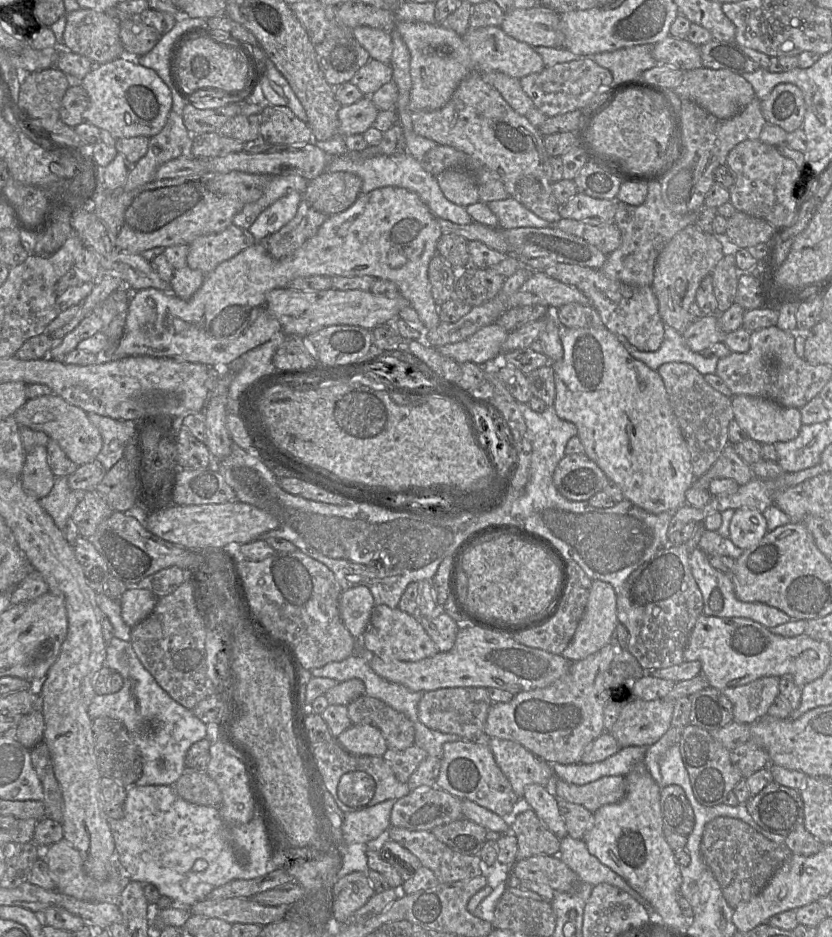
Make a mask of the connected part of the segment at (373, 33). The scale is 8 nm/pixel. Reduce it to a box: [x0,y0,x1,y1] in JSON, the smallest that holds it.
[352,26,392,64]

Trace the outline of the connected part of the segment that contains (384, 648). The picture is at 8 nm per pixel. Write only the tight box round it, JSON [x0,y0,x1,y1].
[361,604,439,661]

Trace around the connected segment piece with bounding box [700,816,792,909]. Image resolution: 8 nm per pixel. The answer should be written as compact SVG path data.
M725 816L716 817L705 825L700 853L733 909L740 902L749 901L758 895L792 854L784 843L773 842L744 821Z

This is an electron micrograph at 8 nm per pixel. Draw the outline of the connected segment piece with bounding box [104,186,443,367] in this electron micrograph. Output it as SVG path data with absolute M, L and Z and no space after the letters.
M396 186L376 188L361 194L348 209L330 215L317 233L293 254L283 259L273 258L263 245L255 243L232 258L220 263L213 271L205 273L199 290L188 300L155 288L137 290L129 302L123 337L109 347L106 360L129 356L172 358L214 367L227 367L246 352L282 334L277 319L267 309L266 294L275 288L288 287L297 277L325 276L374 276L391 280L399 288L400 295L409 301L418 313L424 330L440 323L436 304L428 278L428 267L437 253L437 242L443 235L437 217L421 198L408 189Z

